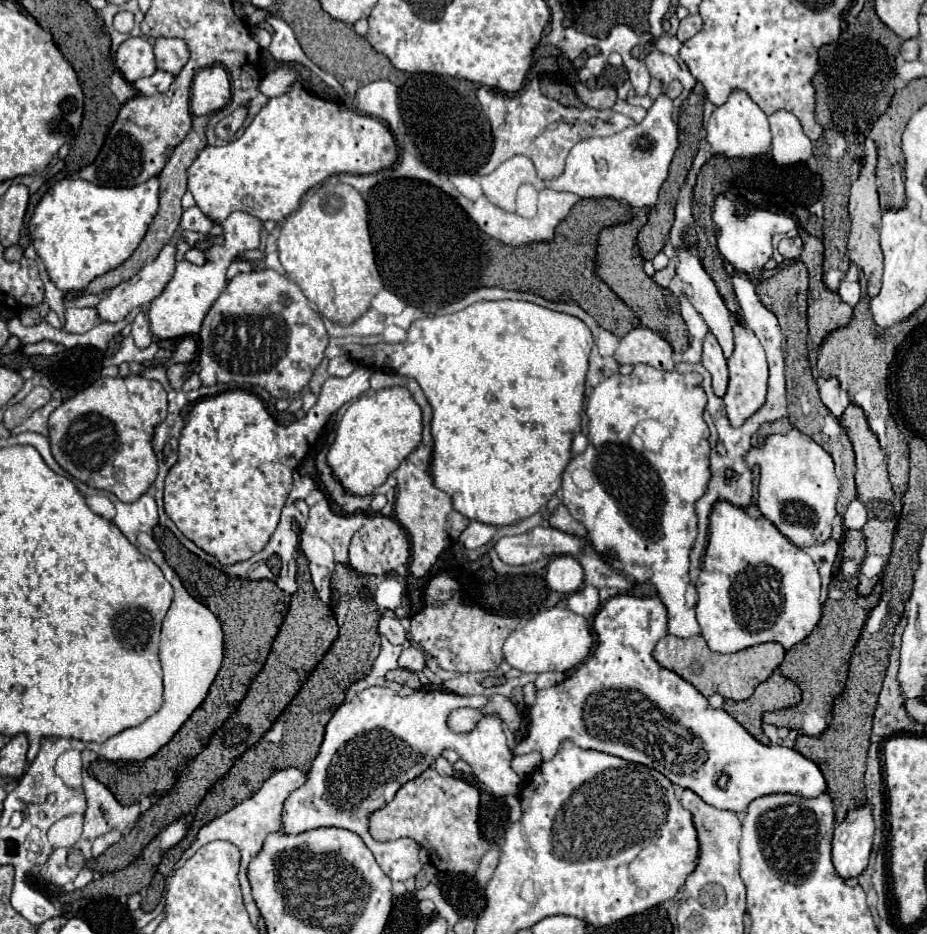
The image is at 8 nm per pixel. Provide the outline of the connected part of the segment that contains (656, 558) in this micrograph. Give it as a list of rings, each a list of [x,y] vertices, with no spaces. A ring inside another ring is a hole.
[[[642,363],[636,365],[630,375],[620,375],[620,373],[616,373],[616,375],[612,375],[612,377],[608,377],[606,381],[602,381],[602,383],[592,391],[592,395],[588,397],[588,405],[586,405],[588,429],[590,429],[590,433],[588,433],[588,447],[586,447],[584,453],[572,457],[572,461],[568,463],[568,467],[566,467],[564,475],[562,475],[562,503],[570,509],[570,514],[576,520],[582,521],[582,524],[584,523],[584,527],[588,529],[588,541],[592,543],[592,547],[596,549],[596,553],[600,553],[600,555],[606,559],[606,563],[608,563],[616,573],[628,575],[628,577],[632,577],[636,583],[648,581],[648,583],[652,583],[652,585],[656,587],[658,597],[660,597],[660,601],[664,603],[664,607],[666,607],[666,611],[668,611],[668,633],[670,633],[670,635],[676,635],[676,637],[700,635],[700,625],[698,625],[698,621],[696,621],[696,599],[698,599],[698,593],[696,593],[696,589],[694,589],[694,585],[690,583],[690,577],[688,577],[688,563],[690,563],[688,557],[690,557],[690,551],[692,551],[692,545],[694,545],[696,533],[698,533],[698,525],[696,525],[696,523],[698,523],[698,517],[696,517],[694,505],[696,505],[696,501],[706,493],[708,481],[710,481],[710,443],[708,443],[710,431],[708,431],[708,425],[706,425],[704,417],[702,417],[702,415],[704,415],[704,407],[706,407],[706,393],[704,393],[704,389],[702,389],[702,375],[700,375],[700,373],[660,371],[660,369],[654,369],[654,367],[650,367],[650,365],[642,365]],[[644,419],[654,419],[654,421],[662,423],[662,425],[670,431],[670,435],[664,439],[664,443],[662,443],[662,447],[660,447],[658,453],[646,451],[646,447],[644,447],[644,451],[640,453],[636,441],[632,439],[632,437],[634,437],[634,427],[636,427],[640,421],[644,421]],[[634,451],[640,453],[640,457],[642,457],[642,469],[644,469],[644,471],[622,471],[622,465],[624,465],[626,469],[636,469],[634,465],[628,463],[628,455],[632,455]],[[578,467],[586,467],[588,471],[594,473],[596,485],[594,485],[590,491],[582,491],[582,489],[578,489],[576,485],[568,485],[568,475],[570,475],[574,469],[578,469]]]

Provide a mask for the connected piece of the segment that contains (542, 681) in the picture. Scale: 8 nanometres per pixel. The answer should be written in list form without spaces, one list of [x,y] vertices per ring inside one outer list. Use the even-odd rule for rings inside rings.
[[[546,671],[546,673],[540,673],[538,679],[536,679],[536,689],[544,689],[544,687],[552,687],[552,685],[558,685],[560,681],[566,679],[566,673],[558,673],[558,671]]]

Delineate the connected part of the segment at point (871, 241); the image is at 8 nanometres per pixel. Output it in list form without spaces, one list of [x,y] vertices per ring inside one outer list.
[[[868,137],[866,145],[864,145],[864,165],[860,169],[860,177],[852,183],[852,191],[850,191],[850,221],[852,221],[852,227],[850,227],[850,233],[848,233],[848,253],[850,253],[850,259],[866,275],[870,297],[878,295],[880,283],[882,283],[882,245],[878,243],[878,231],[882,229],[882,211],[898,211],[882,209],[882,205],[878,205],[879,194],[876,193],[876,185],[874,185],[874,169],[876,169],[876,145]]]

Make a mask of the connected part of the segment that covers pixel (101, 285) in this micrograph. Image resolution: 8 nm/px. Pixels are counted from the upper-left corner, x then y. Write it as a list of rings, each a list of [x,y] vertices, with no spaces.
[[[194,117],[190,133],[188,133],[186,139],[174,149],[174,153],[172,153],[172,157],[168,159],[166,167],[164,167],[162,173],[158,175],[158,179],[160,179],[160,209],[158,209],[158,213],[156,213],[152,225],[148,227],[146,237],[144,237],[142,243],[138,245],[138,249],[136,249],[136,251],[134,251],[134,253],[132,253],[132,255],[130,255],[118,269],[112,269],[112,271],[108,271],[108,273],[96,277],[86,289],[82,289],[82,291],[78,291],[78,293],[74,293],[74,291],[66,293],[66,295],[64,295],[64,301],[72,301],[72,299],[76,299],[76,297],[80,297],[80,295],[90,295],[90,293],[100,295],[100,293],[104,293],[104,291],[116,287],[118,283],[128,281],[128,279],[134,277],[146,263],[154,261],[156,255],[162,251],[162,247],[164,247],[166,243],[170,243],[172,235],[176,233],[176,229],[178,229],[178,225],[180,225],[180,217],[182,217],[180,199],[182,199],[182,195],[186,193],[186,171],[188,171],[188,167],[194,163],[194,159],[198,157],[198,153],[206,147],[206,135],[204,135],[206,125],[208,125],[208,117]]]

